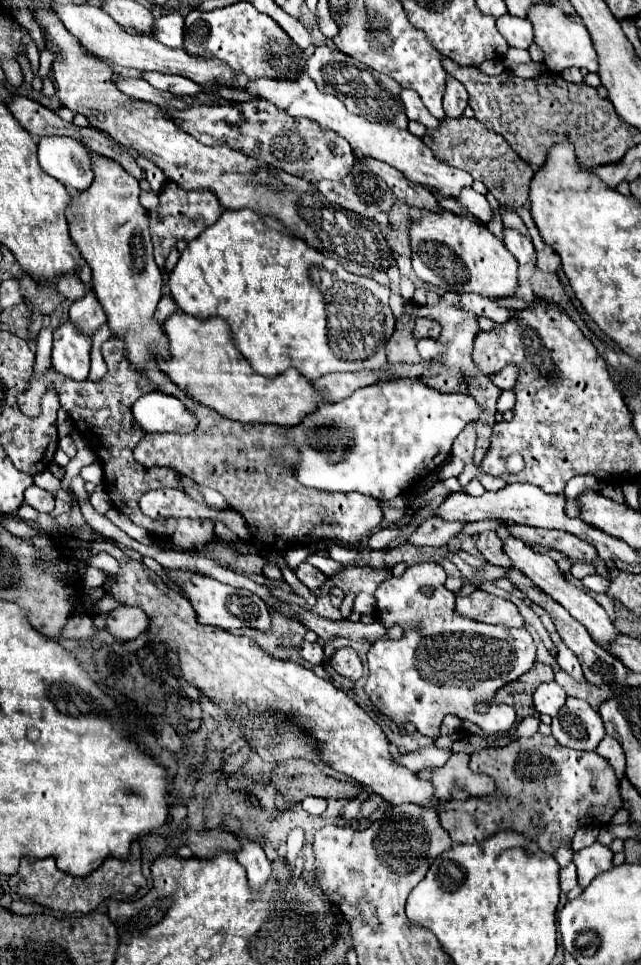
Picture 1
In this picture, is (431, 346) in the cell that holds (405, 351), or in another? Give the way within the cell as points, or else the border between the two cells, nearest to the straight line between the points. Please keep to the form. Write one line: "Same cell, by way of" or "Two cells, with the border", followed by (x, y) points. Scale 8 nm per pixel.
Two cells, with the border (416, 340), (416, 350), (419, 352), (419, 355), (428, 362)

